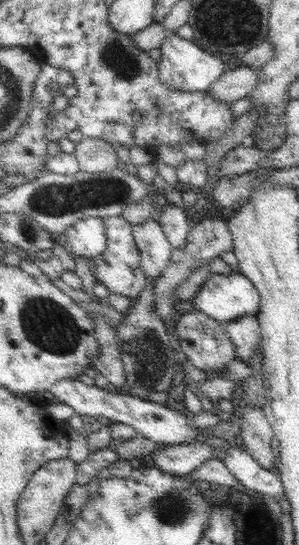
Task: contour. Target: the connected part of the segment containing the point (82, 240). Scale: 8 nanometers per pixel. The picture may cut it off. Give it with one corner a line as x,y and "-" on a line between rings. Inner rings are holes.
86,217
75,221
64,232
76,257
91,258
106,248
105,226
98,217

